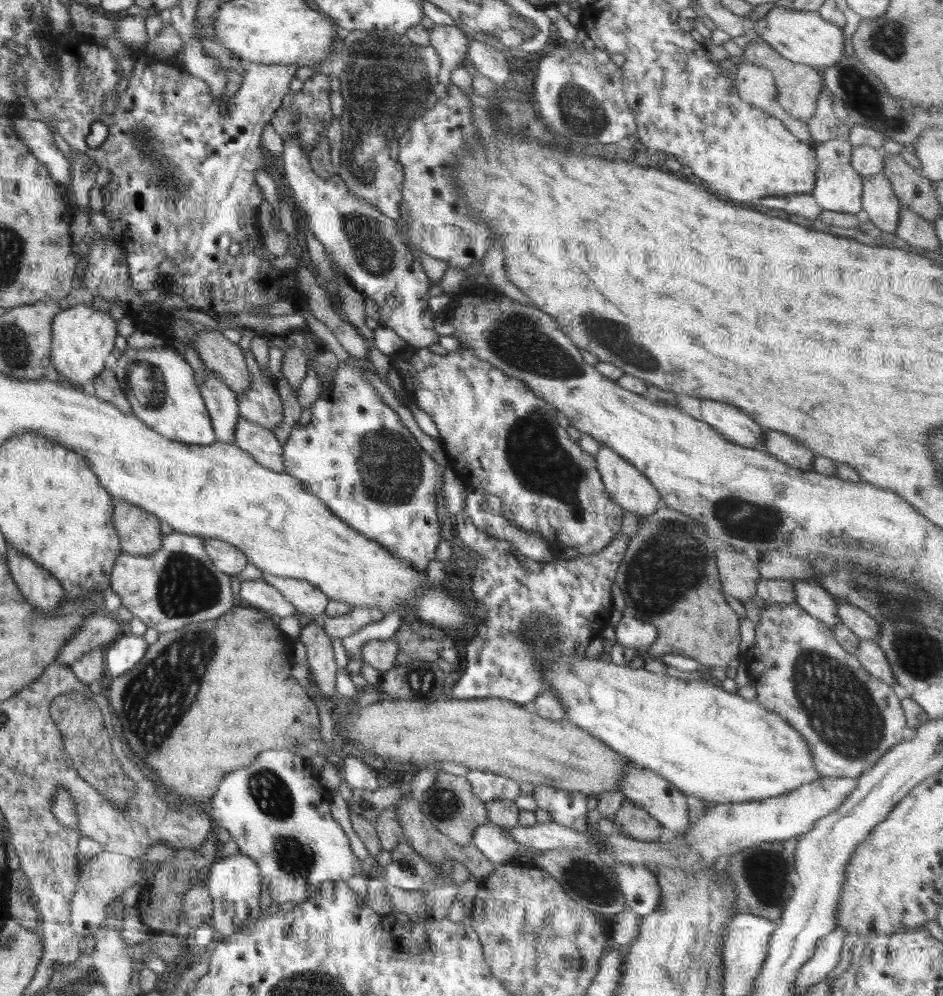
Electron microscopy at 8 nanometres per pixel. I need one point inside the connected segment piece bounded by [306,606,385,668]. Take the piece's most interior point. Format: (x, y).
(337, 628)

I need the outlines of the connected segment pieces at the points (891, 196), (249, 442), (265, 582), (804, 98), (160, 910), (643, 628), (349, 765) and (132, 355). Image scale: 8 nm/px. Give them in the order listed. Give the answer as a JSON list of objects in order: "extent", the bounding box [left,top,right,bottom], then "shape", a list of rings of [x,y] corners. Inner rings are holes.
[{"extent":[861,172,902,234],"shape":[[[883,172],[863,179],[861,209],[868,212],[870,222],[874,223],[878,230],[895,234],[902,207],[899,201],[889,178]]]},{"extent":[234,417,288,474],"shape":[[[240,417],[236,423],[234,444],[248,452],[261,466],[276,474],[288,474],[284,471],[284,446],[273,431]]]},{"extent":[237,578,305,618],"shape":[[[268,578],[243,582],[237,600],[244,606],[266,611],[270,616],[278,615],[282,618],[295,615],[297,618],[305,618],[305,614],[297,612]]]},{"extent":[744,40,826,122],"shape":[[[762,40],[750,42],[744,49],[744,56],[748,62],[766,68],[773,74],[778,104],[798,120],[804,122],[810,120],[815,113],[818,101],[826,94],[821,70],[812,65],[789,61]]]},{"extent":[136,832,218,934],"shape":[[[211,832],[199,847],[188,849],[176,849],[172,860],[162,861],[154,871],[152,879],[148,880],[139,892],[136,909],[140,914],[142,923],[150,929],[154,928],[156,933],[175,934],[178,929],[182,914],[182,904],[185,894],[196,884],[197,876],[206,866],[211,866],[217,862],[218,838],[215,832]],[[160,916],[160,918],[154,918]]]},{"extent":[614,613,656,649],"shape":[[[625,613],[614,621],[616,642],[634,649],[646,649],[656,640],[656,628],[650,623],[636,620],[632,614]]]},{"extent":[339,754,383,790],"shape":[[[360,754],[348,756],[339,762],[342,780],[353,788],[374,790],[383,783],[376,777],[377,771],[371,769]]]},{"extent":[114,345,214,445],"shape":[[[170,345],[140,349],[128,347],[117,359],[114,374],[133,408],[133,414],[147,423],[151,430],[188,445],[214,444],[211,416],[194,380],[194,370]]]}]

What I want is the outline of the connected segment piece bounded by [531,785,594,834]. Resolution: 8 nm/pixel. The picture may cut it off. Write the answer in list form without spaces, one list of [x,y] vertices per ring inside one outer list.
[[[534,785],[531,795],[536,800],[538,808],[550,812],[552,821],[582,834],[594,829],[586,823],[587,799],[583,794],[548,785]]]

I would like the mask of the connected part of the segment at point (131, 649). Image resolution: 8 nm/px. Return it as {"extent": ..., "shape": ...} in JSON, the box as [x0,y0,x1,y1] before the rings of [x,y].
{"extent":[106,633,148,679],"shape":[[[134,633],[121,634],[106,648],[106,672],[112,679],[126,674],[134,668],[146,654],[148,643],[143,636]]]}

